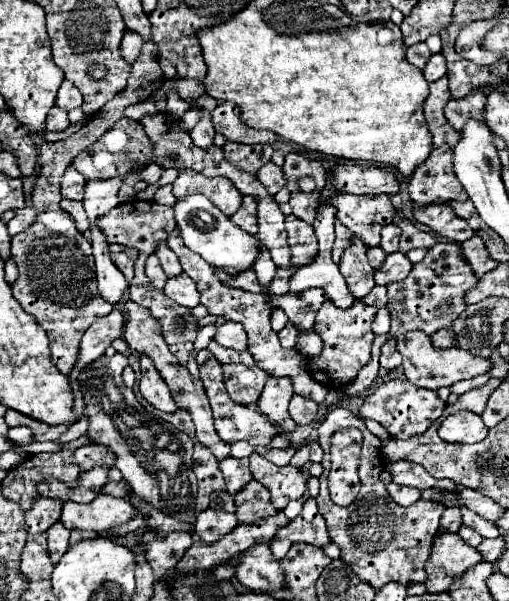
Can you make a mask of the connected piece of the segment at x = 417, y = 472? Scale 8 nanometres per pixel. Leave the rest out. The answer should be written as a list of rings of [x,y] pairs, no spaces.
[[[396,461],[392,465],[386,465],[386,469],[392,475],[392,481],[398,485],[408,485],[416,487],[420,491],[428,487],[438,487],[438,489],[456,489],[458,485],[449,479],[436,479],[430,477],[430,474],[416,463],[406,463],[406,461]]]

